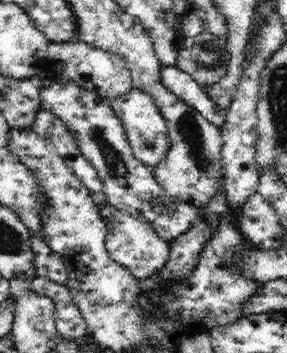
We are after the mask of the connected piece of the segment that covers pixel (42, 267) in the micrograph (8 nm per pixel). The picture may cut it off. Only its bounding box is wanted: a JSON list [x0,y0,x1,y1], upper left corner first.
[31,234,69,288]

